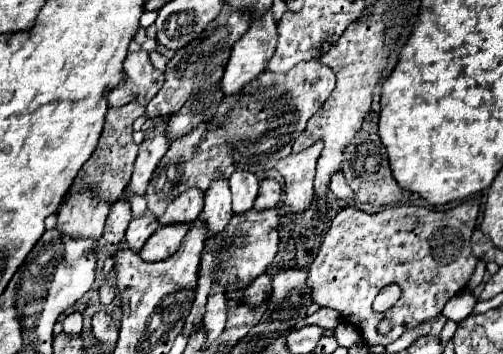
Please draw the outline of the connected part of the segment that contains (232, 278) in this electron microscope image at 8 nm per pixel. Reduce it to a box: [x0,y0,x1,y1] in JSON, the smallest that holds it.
[183,209,279,335]

